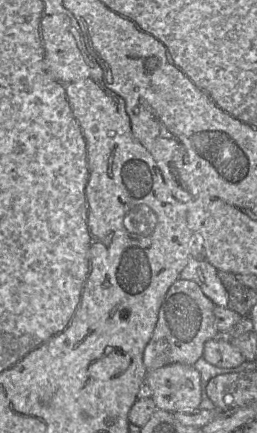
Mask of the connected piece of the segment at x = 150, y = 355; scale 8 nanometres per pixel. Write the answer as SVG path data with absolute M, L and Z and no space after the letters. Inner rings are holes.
M178 279L169 288L160 307L157 323L147 343L143 363L147 371L153 371L172 363L194 365L203 357L205 343L219 336L215 325L215 304L192 280Z

